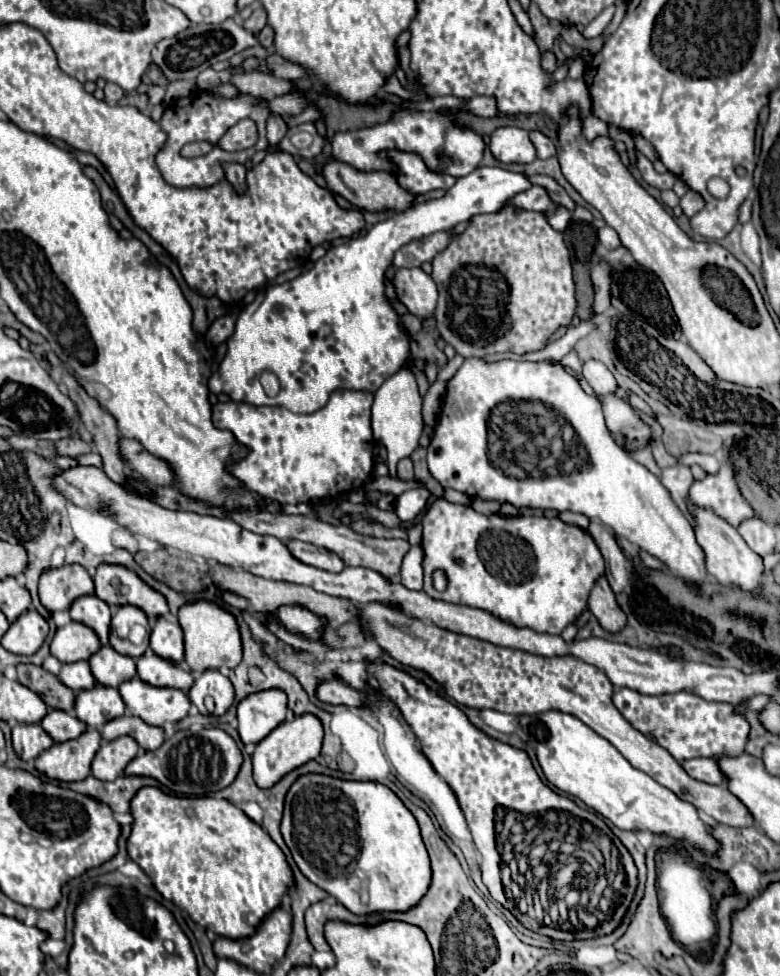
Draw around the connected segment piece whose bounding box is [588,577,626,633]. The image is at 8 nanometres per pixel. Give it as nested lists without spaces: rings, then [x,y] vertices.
[[[606,577],[596,579],[588,597],[588,609],[600,621],[600,625],[612,633],[620,631],[626,625],[626,615],[616,605],[616,597],[610,591]]]

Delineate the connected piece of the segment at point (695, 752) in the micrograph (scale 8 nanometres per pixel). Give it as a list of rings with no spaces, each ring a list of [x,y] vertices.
[[[628,687],[616,689],[612,701],[634,729],[656,739],[678,761],[694,757],[738,757],[745,751],[750,725],[730,703],[704,701],[692,691],[644,695]]]

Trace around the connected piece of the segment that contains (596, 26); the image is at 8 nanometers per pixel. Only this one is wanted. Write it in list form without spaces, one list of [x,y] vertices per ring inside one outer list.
[[[614,5],[612,7],[606,7],[604,11],[602,11],[602,15],[598,15],[598,19],[594,19],[590,25],[586,25],[586,29],[582,31],[582,37],[584,39],[594,39],[594,37],[598,37],[604,29],[606,29],[606,25],[610,23],[610,19],[612,19],[612,15],[614,15]]]

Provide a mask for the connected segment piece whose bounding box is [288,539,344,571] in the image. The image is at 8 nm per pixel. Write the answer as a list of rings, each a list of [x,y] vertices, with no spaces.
[[[292,539],[288,543],[288,547],[290,547],[290,553],[306,565],[314,565],[314,567],[326,569],[326,571],[342,571],[342,567],[344,567],[344,563],[338,555],[334,555],[332,551],[326,551],[322,547],[314,547],[312,543]]]

